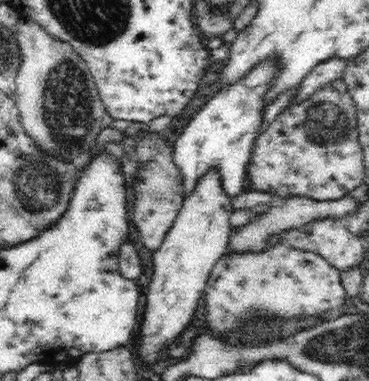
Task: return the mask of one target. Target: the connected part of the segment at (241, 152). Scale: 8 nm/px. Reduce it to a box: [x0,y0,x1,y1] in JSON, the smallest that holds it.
[172,58,279,198]

